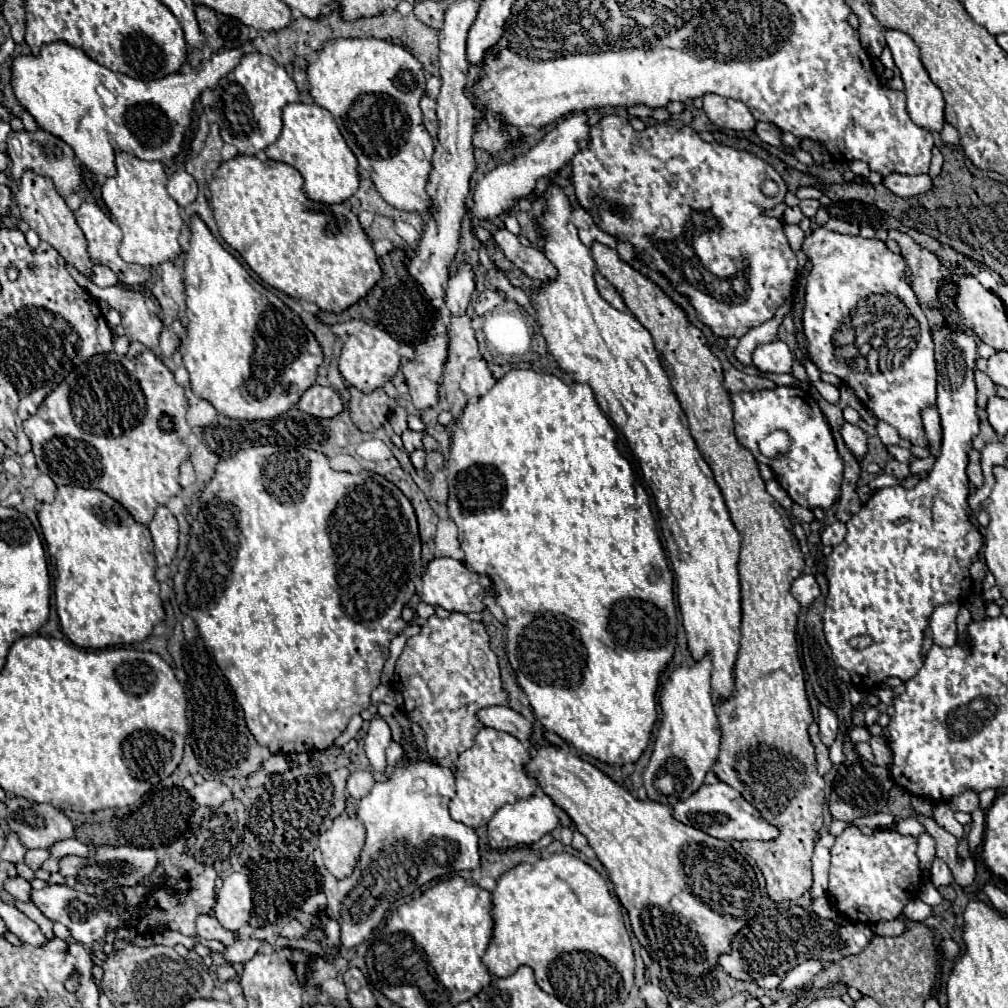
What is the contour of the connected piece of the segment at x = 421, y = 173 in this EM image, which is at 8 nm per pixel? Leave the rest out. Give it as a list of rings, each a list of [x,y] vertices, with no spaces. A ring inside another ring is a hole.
[[[357,38],[357,40],[331,40],[323,46],[323,50],[317,52],[317,58],[309,64],[307,68],[307,78],[309,78],[309,84],[311,84],[311,96],[313,96],[313,102],[319,104],[321,108],[329,110],[347,142],[347,146],[353,150],[353,154],[357,156],[359,160],[359,166],[363,170],[369,172],[377,192],[381,194],[381,198],[391,204],[393,208],[397,210],[405,210],[405,212],[419,212],[421,216],[429,216],[431,214],[431,208],[433,208],[433,200],[429,198],[427,194],[427,182],[429,182],[429,172],[431,172],[431,158],[433,158],[433,152],[435,152],[435,146],[433,146],[433,138],[429,136],[429,132],[425,130],[425,124],[423,124],[423,112],[419,108],[419,100],[421,96],[425,94],[425,82],[427,82],[427,74],[423,70],[423,64],[407,50],[403,48],[401,44],[397,42],[387,42],[387,40],[379,40],[379,38]]]

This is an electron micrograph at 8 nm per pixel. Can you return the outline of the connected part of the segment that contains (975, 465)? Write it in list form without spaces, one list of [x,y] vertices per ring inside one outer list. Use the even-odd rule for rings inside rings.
[[[977,450],[969,452],[969,466],[967,466],[967,476],[969,480],[981,488],[983,486],[983,472],[981,472],[981,454]]]

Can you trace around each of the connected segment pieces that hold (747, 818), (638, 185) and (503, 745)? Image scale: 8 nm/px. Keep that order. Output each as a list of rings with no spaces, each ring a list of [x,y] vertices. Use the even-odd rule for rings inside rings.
[[[717,782],[711,786],[701,786],[699,792],[695,792],[691,798],[687,798],[685,802],[679,800],[673,806],[673,816],[693,828],[701,828],[705,834],[733,842],[733,840],[775,840],[779,836],[777,828],[773,828],[771,824],[765,824],[761,812],[757,812],[757,808],[753,808],[735,788],[731,788],[725,782]]]
[[[609,114],[609,116],[603,116],[595,126],[591,126],[589,134],[591,134],[589,146],[573,156],[573,178],[571,180],[573,180],[573,186],[575,186],[577,202],[593,216],[597,226],[603,226],[605,230],[615,234],[619,240],[629,240],[631,244],[635,244],[635,248],[639,252],[643,252],[639,256],[641,260],[645,260],[645,262],[653,260],[655,268],[663,276],[667,276],[681,294],[685,294],[689,298],[689,302],[697,310],[697,316],[701,318],[701,322],[705,322],[717,336],[721,336],[721,338],[729,338],[729,336],[741,338],[747,330],[771,320],[775,316],[777,308],[781,308],[787,302],[787,298],[791,294],[791,282],[795,278],[795,268],[797,268],[797,256],[789,248],[789,242],[787,242],[785,232],[783,232],[783,224],[777,218],[767,218],[767,216],[761,214],[763,210],[769,210],[775,204],[781,204],[785,200],[787,186],[785,186],[783,178],[767,162],[763,162],[755,154],[745,152],[745,150],[735,150],[735,148],[725,146],[721,142],[709,144],[709,142],[701,140],[701,136],[689,126],[675,128],[675,126],[669,126],[667,123],[658,123],[655,126],[647,126],[643,132],[637,132],[637,130],[631,132],[631,124],[629,124],[627,118],[621,118],[617,114]],[[765,178],[771,178],[779,184],[779,194],[775,198],[767,198],[761,192],[761,182]]]
[[[481,728],[475,738],[475,746],[459,754],[455,770],[457,796],[449,804],[451,816],[471,828],[477,828],[485,826],[501,806],[529,798],[537,788],[537,780],[525,772],[529,760],[529,750],[515,736],[495,728]]]

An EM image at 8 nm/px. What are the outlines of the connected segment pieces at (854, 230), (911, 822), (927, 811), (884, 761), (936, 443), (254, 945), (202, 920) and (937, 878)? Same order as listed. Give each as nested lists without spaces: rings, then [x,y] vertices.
[[[831,218],[831,220],[827,222],[827,228],[833,230],[833,232],[849,234],[849,236],[857,236],[857,234],[859,234],[859,226],[853,226],[853,224],[843,222],[843,220],[837,220],[837,218]]]
[[[915,818],[899,820],[897,826],[895,826],[895,830],[897,830],[899,834],[903,834],[903,836],[915,836],[915,838],[917,838],[921,832],[925,832],[923,824],[921,824],[919,820],[915,820]]]
[[[915,796],[911,804],[913,804],[915,812],[919,812],[919,814],[923,814],[923,816],[933,818],[933,802],[931,802],[931,800],[925,800],[923,796]]]
[[[872,736],[869,744],[873,749],[875,764],[883,768],[889,768],[892,762],[892,755],[887,740],[883,737]]]
[[[937,408],[923,410],[923,426],[925,426],[927,440],[931,444],[931,450],[939,452],[939,448],[941,448],[941,422],[939,422]]]
[[[237,940],[233,946],[225,948],[223,956],[229,964],[237,964],[237,962],[247,962],[255,956],[255,952],[261,948],[263,940]]]
[[[203,914],[203,916],[197,918],[197,934],[201,938],[207,938],[207,940],[219,940],[225,946],[233,944],[239,938],[239,932],[237,930],[223,928],[219,924],[219,920],[215,916],[209,916],[209,914]]]
[[[935,858],[933,860],[933,866],[931,866],[931,882],[933,886],[945,886],[945,884],[951,884],[951,870],[949,866],[941,860],[941,858]]]

